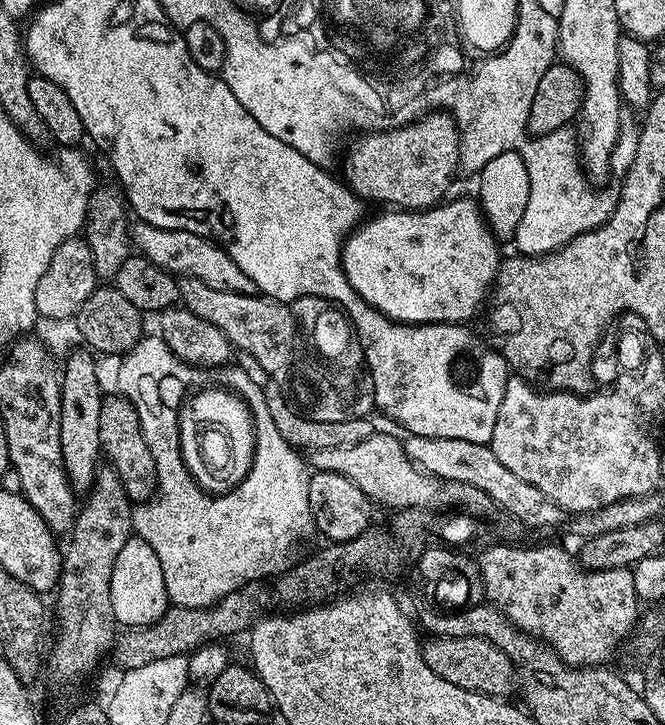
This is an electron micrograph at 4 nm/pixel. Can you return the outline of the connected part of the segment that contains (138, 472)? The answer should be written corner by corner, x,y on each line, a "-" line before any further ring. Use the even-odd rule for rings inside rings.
119,394
104,400
100,419
100,446
107,463
123,482
129,500
147,502
156,495
158,466
154,462
154,454
150,454
150,446
146,446
146,438
142,438
134,406

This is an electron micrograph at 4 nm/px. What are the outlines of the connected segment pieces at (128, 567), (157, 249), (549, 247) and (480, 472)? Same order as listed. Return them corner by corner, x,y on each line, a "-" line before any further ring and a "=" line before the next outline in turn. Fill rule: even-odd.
133,538
122,546
118,559
114,561
114,574
110,574
110,602
114,602
114,618
117,625
125,629
141,628
158,622
167,611
170,601
166,590
166,578
162,578
162,566
158,554
150,542
=
135,221
129,227
129,237
133,247
159,268
167,268
176,276
190,276
205,282
216,290
230,290
252,296
257,293
254,282
239,269
223,247
204,236
190,234
189,231
170,231
165,228
150,226
144,221
=
564,152
560,157
552,156
543,164
540,160
532,160
530,167
535,173
534,180
530,186
530,202
526,206
526,214
522,214
522,222
518,233
518,241
520,240
520,248
518,248
521,256
544,256
548,252
556,252
559,248
569,244
569,242
578,234
588,232
592,228
599,228
608,220
608,215
612,213
614,207
613,201
605,200
604,197
598,196
592,192
592,188
588,185
589,179
583,171
577,172
556,172
559,168
577,167
578,160
575,155
572,156
568,152
=
411,434
403,437
402,443
406,454
422,469
423,472
434,474
443,480
462,482
476,486
485,492
497,509
509,512
520,524
528,528
552,528
560,519
566,516
564,509
560,508
542,490
530,486
523,478
518,478
494,454
494,450
487,444
478,442
462,442
462,438
426,438

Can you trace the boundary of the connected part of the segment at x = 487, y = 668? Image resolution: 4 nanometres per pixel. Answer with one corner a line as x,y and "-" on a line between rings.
432,636
423,641
420,649
422,658
438,678
446,682
454,682
454,686
462,686
471,692
481,692
484,696
497,698
511,697
514,692
516,670
510,658
494,642
486,642
486,638
477,636

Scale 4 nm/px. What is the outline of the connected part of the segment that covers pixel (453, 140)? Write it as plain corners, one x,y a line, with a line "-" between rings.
435,110
416,119
401,123
398,128
368,132
349,146
342,179
361,201
373,200
396,210
423,210
437,207
449,195
448,187
460,168
460,132
456,122
447,111

